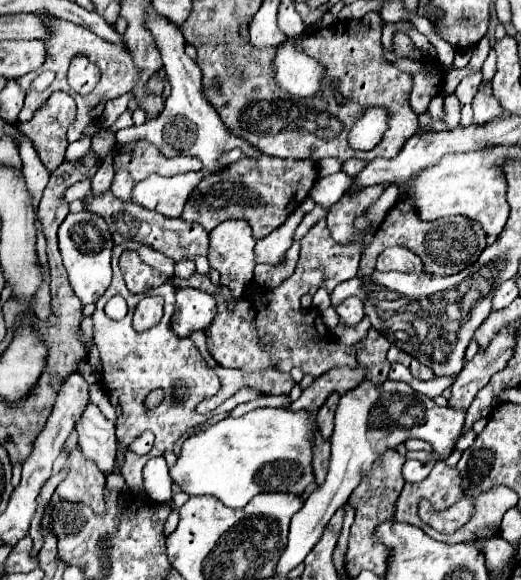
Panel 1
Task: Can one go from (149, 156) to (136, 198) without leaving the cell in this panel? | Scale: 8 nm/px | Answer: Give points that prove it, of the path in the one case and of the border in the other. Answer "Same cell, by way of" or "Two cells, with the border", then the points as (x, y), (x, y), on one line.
Two cells, with the border (136, 183), (140, 182), (142, 179), (148, 178), (150, 175), (153, 174), (164, 176), (175, 176), (177, 174)

